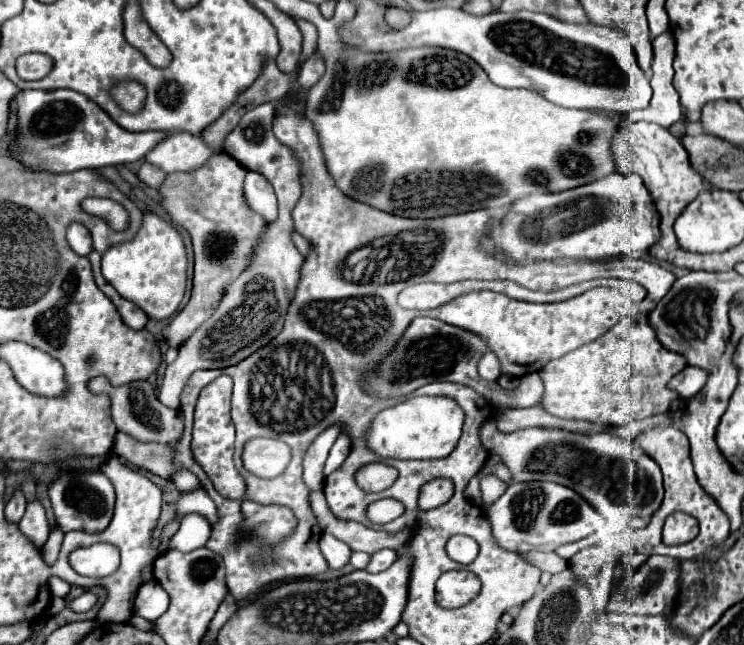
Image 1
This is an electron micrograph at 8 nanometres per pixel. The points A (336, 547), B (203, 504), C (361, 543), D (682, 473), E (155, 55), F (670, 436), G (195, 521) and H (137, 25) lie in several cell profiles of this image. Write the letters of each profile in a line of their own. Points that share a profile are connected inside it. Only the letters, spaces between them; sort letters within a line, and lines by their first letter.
A
B
C
D F
E H
G

